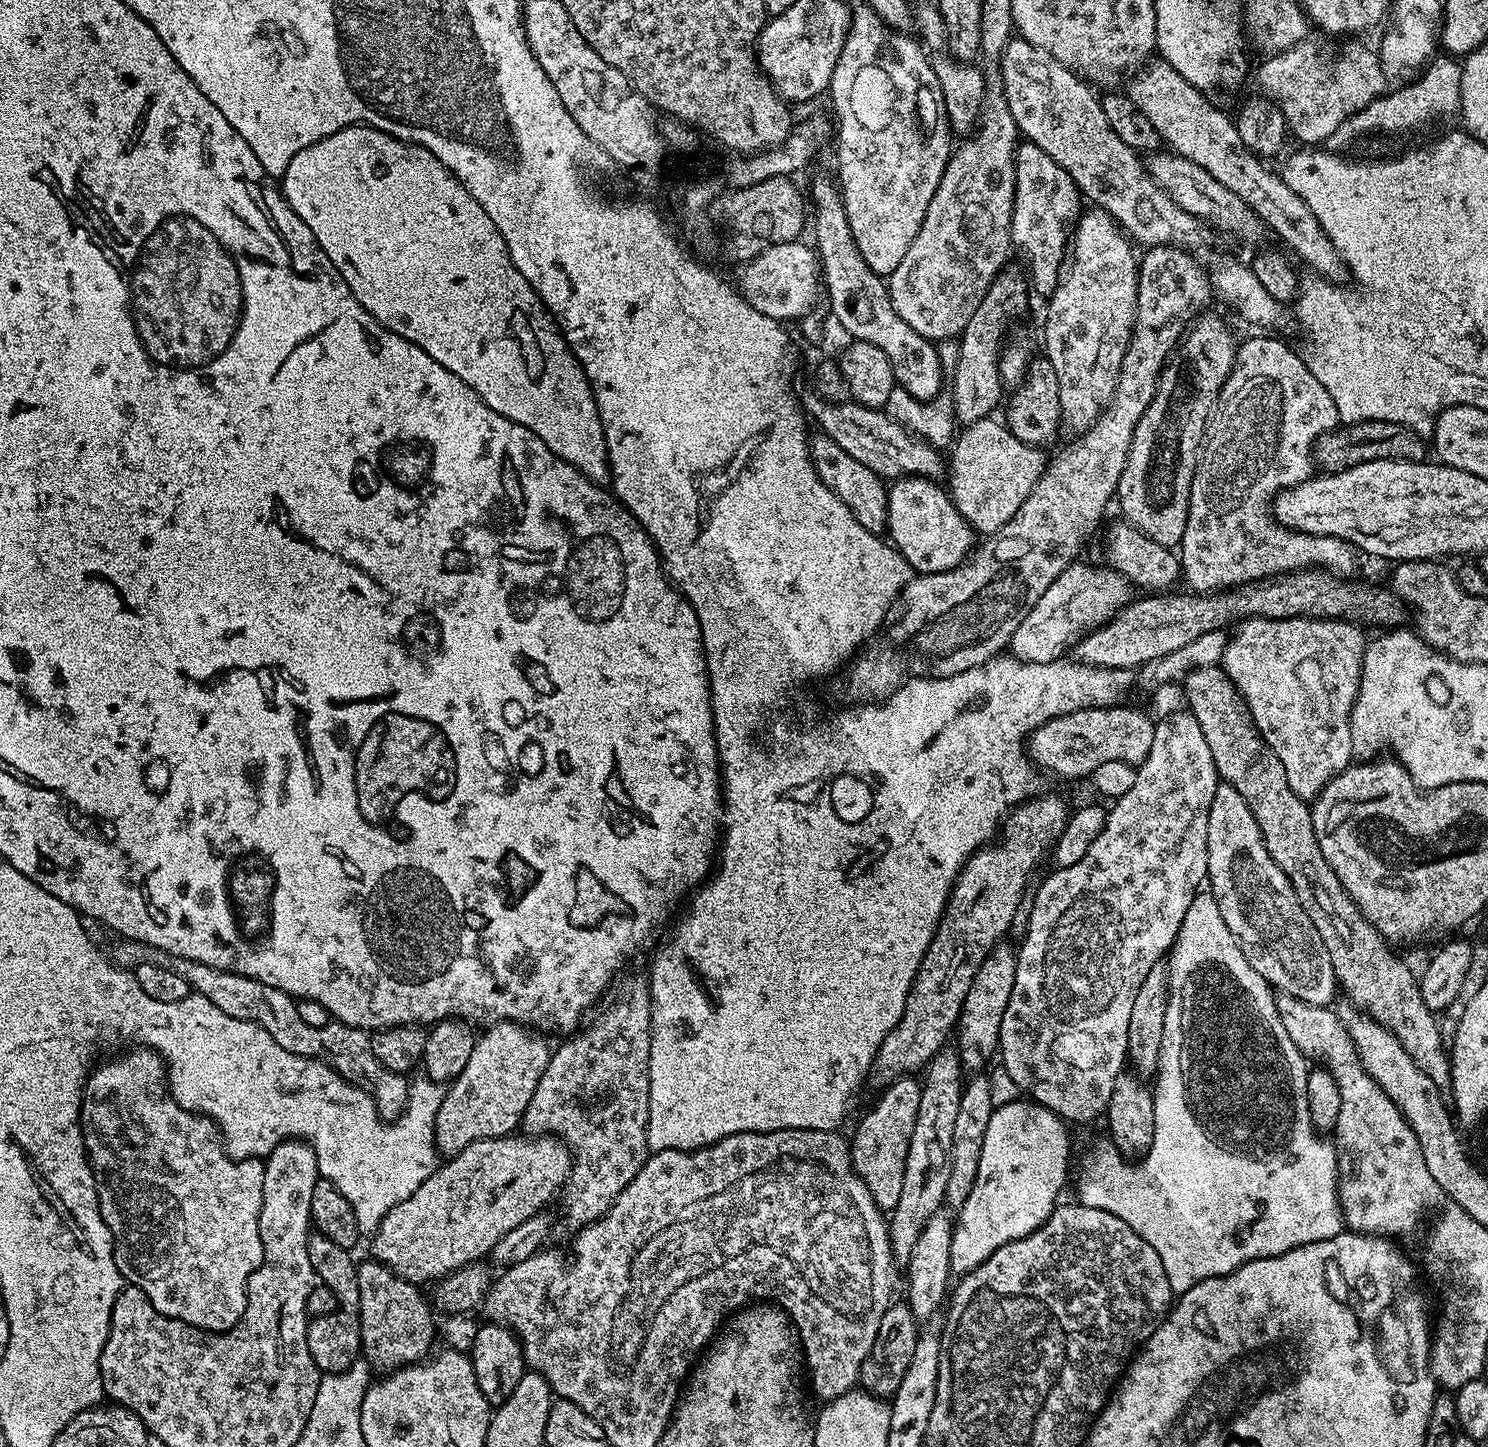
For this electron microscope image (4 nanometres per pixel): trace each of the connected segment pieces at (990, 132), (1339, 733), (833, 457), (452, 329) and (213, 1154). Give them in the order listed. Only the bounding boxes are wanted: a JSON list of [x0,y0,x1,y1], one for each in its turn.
[[887,83,1019,342],[1222,618,1361,782],[810,435,888,537],[282,123,609,485],[80,1052,264,1332]]

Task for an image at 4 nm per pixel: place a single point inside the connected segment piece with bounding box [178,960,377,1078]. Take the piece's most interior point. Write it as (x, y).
(336, 1044)

